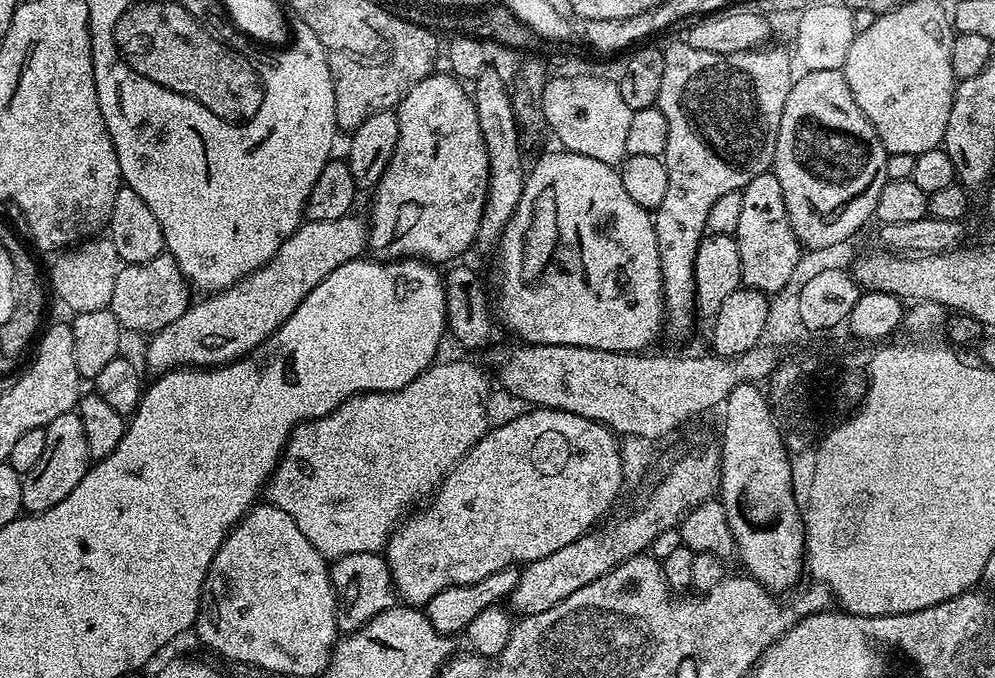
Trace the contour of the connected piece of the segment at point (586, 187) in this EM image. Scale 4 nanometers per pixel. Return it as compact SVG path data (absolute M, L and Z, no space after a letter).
M563 150L548 152L536 165L527 169L524 177L522 198L510 218L504 233L500 235L498 253L500 252L500 268L504 271L504 289L500 292L500 300L504 304L525 304L521 312L508 312L504 316L504 324L526 344L557 344L558 346L582 346L607 352L643 353L656 340L660 328L662 332L662 274L660 273L660 255L658 254L658 238L654 216L649 209L638 206L630 194L626 194L626 186L622 186L619 171L606 162L598 162L598 158L586 158L586 154L574 154Z

